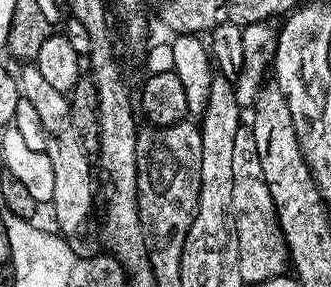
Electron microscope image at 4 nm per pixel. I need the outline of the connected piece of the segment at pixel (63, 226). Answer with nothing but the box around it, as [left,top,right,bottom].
[19,64,93,239]

